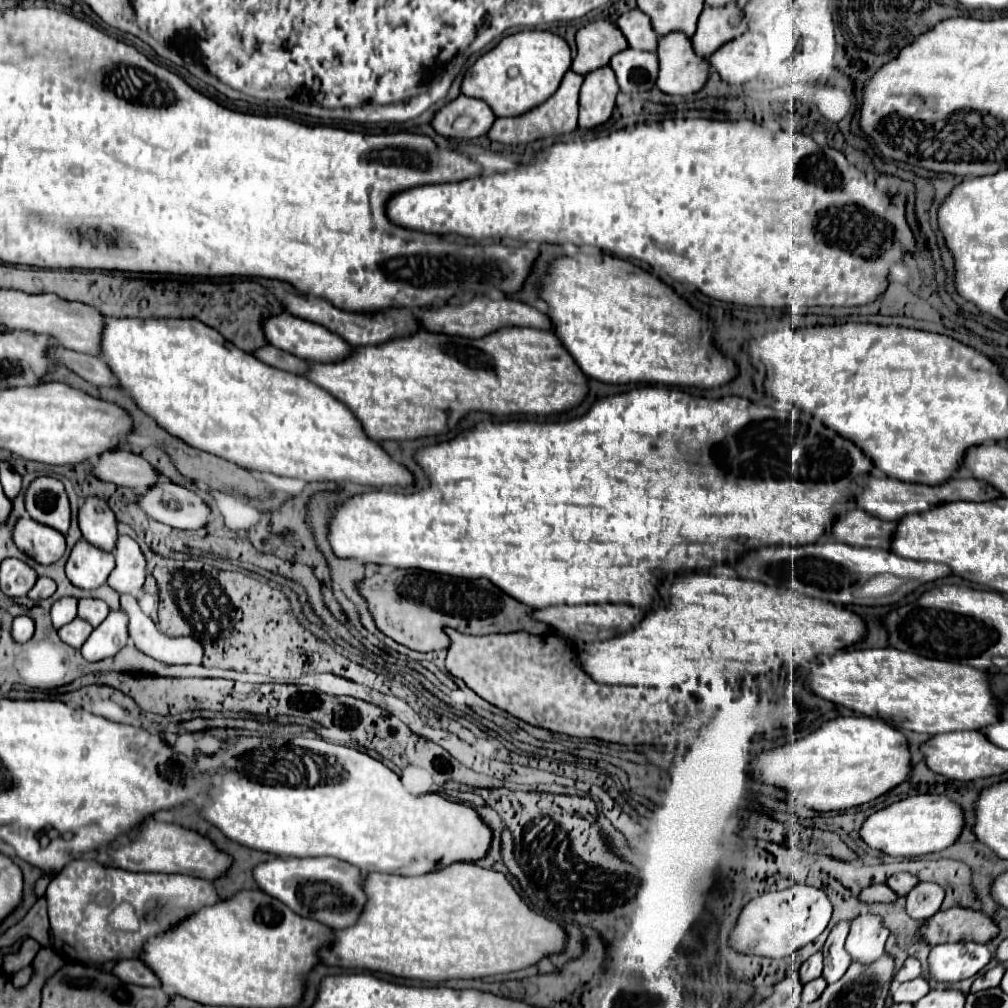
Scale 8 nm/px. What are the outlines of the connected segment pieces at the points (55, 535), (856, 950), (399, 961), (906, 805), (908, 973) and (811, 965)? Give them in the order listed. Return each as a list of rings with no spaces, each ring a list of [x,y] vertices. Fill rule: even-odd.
[[[20,517],[12,531],[12,541],[16,547],[32,557],[36,563],[50,565],[64,555],[66,541],[60,531],[54,531],[48,525],[36,523],[30,517]]]
[[[874,913],[858,915],[850,927],[846,939],[846,951],[852,955],[854,961],[872,963],[882,955],[888,935],[890,931],[880,915]]]
[[[454,863],[446,869],[420,877],[370,873],[364,887],[368,903],[358,923],[348,929],[334,931],[336,943],[330,951],[322,953],[328,965],[432,983],[448,979],[482,979],[538,965],[540,959],[562,953],[568,941],[564,927],[532,911],[502,873],[488,871],[478,865]]]
[[[914,795],[906,797],[882,811],[876,811],[862,825],[862,839],[882,853],[894,857],[922,857],[928,853],[944,851],[954,845],[964,829],[962,807],[944,795]]]
[[[908,957],[904,967],[896,973],[896,981],[904,983],[904,981],[910,981],[910,979],[914,979],[918,975],[920,975],[920,961],[916,957]]]
[[[818,951],[818,953],[814,953],[810,959],[806,959],[802,963],[800,979],[802,979],[802,983],[808,983],[808,981],[812,981],[812,979],[816,979],[820,975],[822,975],[822,953]]]

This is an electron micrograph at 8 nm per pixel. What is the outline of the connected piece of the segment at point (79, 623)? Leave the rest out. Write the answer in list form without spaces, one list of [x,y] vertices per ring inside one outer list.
[[[76,617],[74,621],[70,621],[70,623],[66,623],[62,629],[58,629],[58,635],[60,635],[60,639],[62,639],[64,643],[68,643],[70,647],[80,649],[82,643],[90,637],[92,629],[94,629],[94,627],[92,627],[86,619]]]

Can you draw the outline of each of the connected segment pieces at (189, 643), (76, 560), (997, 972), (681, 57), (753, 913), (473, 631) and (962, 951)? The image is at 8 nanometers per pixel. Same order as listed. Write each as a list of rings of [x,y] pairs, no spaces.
[[[122,595],[120,603],[122,611],[130,617],[130,639],[142,653],[170,665],[202,663],[202,643],[198,643],[198,639],[160,633],[132,595]]]
[[[80,539],[66,561],[68,579],[80,589],[96,589],[106,583],[110,571],[114,569],[114,555],[110,551],[102,551]]]
[[[996,965],[994,969],[986,971],[982,977],[978,977],[978,979],[972,983],[972,993],[998,987],[1000,981],[1002,981],[1002,975],[1004,975],[1004,967],[1002,967],[1002,965]]]
[[[670,33],[658,41],[660,75],[656,85],[668,95],[692,95],[698,93],[710,75],[710,61],[694,55],[690,37],[682,33]]]
[[[792,885],[784,891],[764,893],[752,899],[740,913],[738,925],[734,927],[730,941],[740,953],[762,955],[782,959],[814,941],[828,925],[832,915],[832,903],[822,889],[810,885]]]
[[[394,569],[388,573],[374,573],[372,577],[366,577],[358,583],[360,593],[370,603],[370,611],[374,615],[376,625],[392,637],[396,643],[410,647],[414,651],[448,651],[450,639],[444,635],[444,627],[458,629],[460,633],[468,635],[490,635],[490,633],[514,633],[514,631],[526,631],[532,635],[544,635],[552,627],[546,623],[538,623],[532,619],[532,607],[526,607],[524,603],[516,601],[514,597],[506,595],[502,589],[492,585],[488,579],[458,579],[450,575],[438,575],[428,573],[420,569]]]
[[[946,943],[930,951],[928,963],[936,981],[956,983],[974,977],[990,959],[992,953],[982,943]]]

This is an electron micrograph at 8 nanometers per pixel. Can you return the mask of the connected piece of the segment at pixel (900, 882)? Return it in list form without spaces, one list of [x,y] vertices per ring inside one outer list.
[[[896,873],[892,875],[888,881],[886,881],[888,887],[894,887],[894,891],[898,895],[908,895],[916,885],[918,885],[918,877],[916,875],[910,875],[910,873]]]

